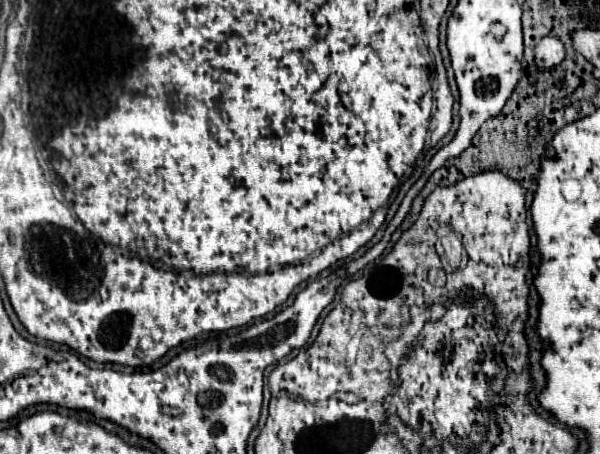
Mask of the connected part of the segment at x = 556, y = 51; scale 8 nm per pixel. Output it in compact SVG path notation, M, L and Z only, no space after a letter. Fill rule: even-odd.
M546 36L534 46L534 62L538 70L552 70L566 58L566 48L556 36Z

